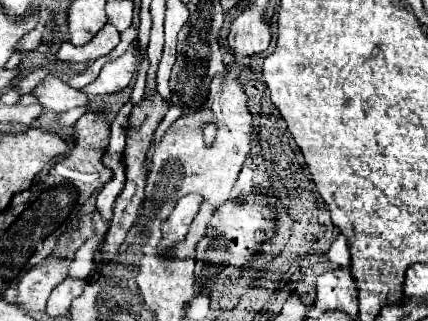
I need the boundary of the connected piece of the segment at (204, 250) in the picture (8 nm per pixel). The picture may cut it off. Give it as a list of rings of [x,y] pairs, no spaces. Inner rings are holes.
[[[249,196],[241,202],[239,200],[227,200],[219,210],[215,210],[211,224],[209,224],[209,230],[197,246],[197,260],[209,262],[209,264],[221,264],[221,266],[229,268],[229,272],[235,268],[249,266],[247,256],[259,252],[261,244],[275,232],[273,218],[275,218],[273,208],[261,196]],[[257,230],[265,232],[267,236],[263,240],[257,240],[255,238]]]

